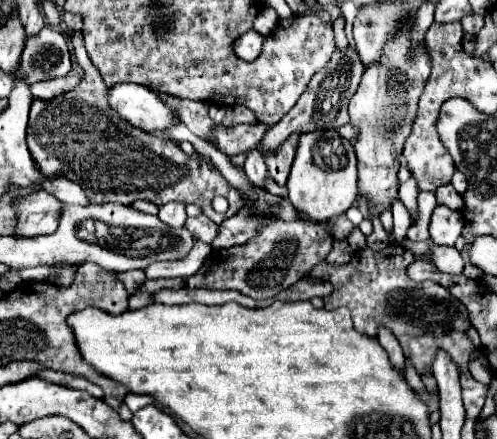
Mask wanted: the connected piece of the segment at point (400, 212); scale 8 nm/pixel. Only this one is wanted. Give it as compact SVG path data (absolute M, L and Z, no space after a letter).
M394 199L394 203L392 203L392 213L394 213L394 229L390 233L390 241L400 243L406 237L406 231L412 225L412 219L410 219L404 203L398 199Z

